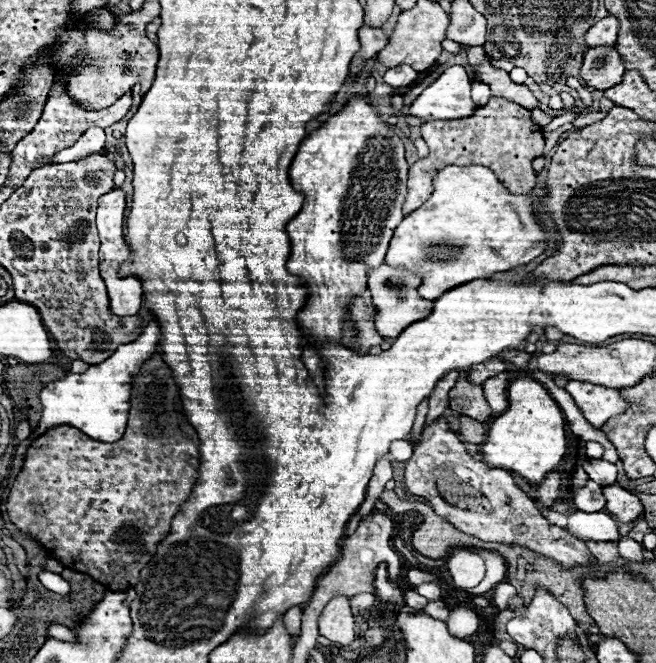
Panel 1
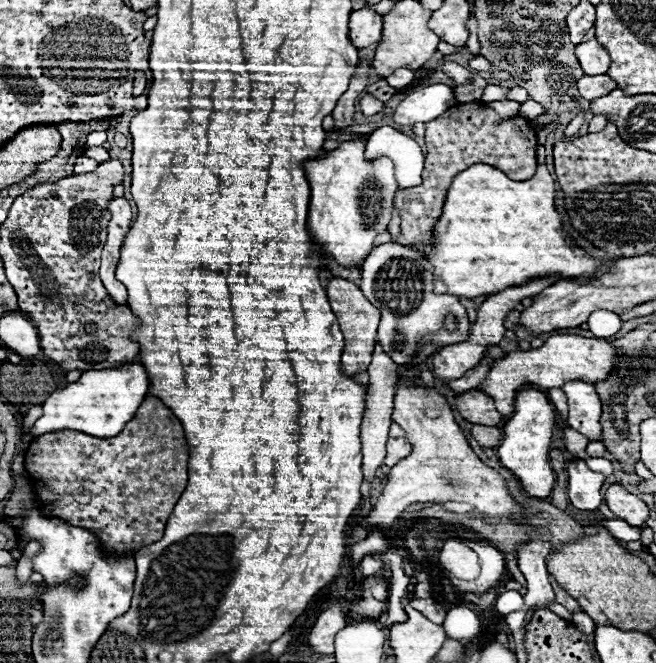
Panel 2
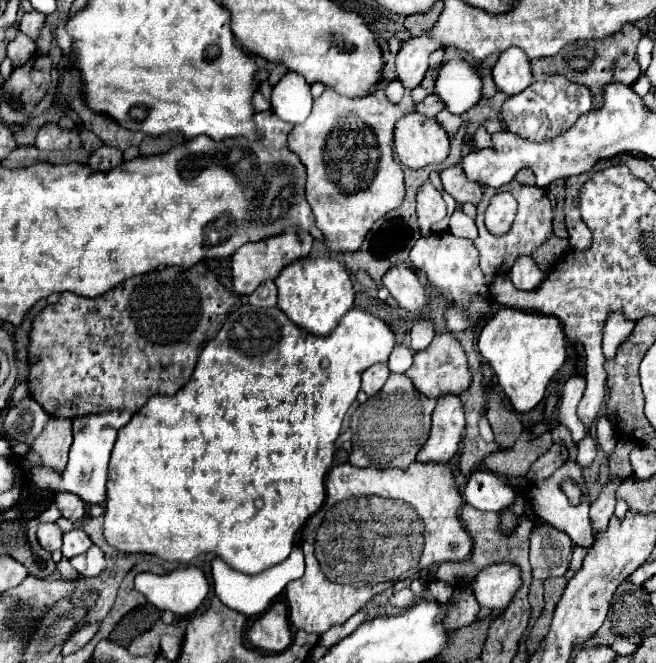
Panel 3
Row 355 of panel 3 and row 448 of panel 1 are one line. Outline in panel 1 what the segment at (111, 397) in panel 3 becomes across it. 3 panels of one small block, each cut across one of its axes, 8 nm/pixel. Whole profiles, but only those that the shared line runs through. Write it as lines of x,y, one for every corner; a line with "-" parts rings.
154,352
138,370
138,374
132,380
132,396
130,396
130,410
128,410
128,428
122,436
122,440
106,444
106,442
96,442
90,436
86,436
84,432
80,432
74,426
56,426
46,430
42,436
38,436
32,446
28,448
24,466
20,470
20,474
16,476
12,488
10,488
10,496
8,496
8,516
12,520
12,524
22,530
24,534
30,534
46,552
48,556
56,558
60,564
64,564
64,568
70,568
74,572
84,572
88,576
92,576
96,582
104,584
108,590
130,590
138,584
140,578
140,570
144,568
146,562
150,562
152,554
156,554
156,546
162,542
164,536
168,536
170,532
170,522
174,520
174,516
180,512
180,506
184,502
190,500
192,496
192,488
198,480
198,468
200,468
200,440
198,434
194,430
194,426
188,422
184,410
182,410
182,398
180,398
180,388
172,376
172,370
166,366
164,358
160,352

